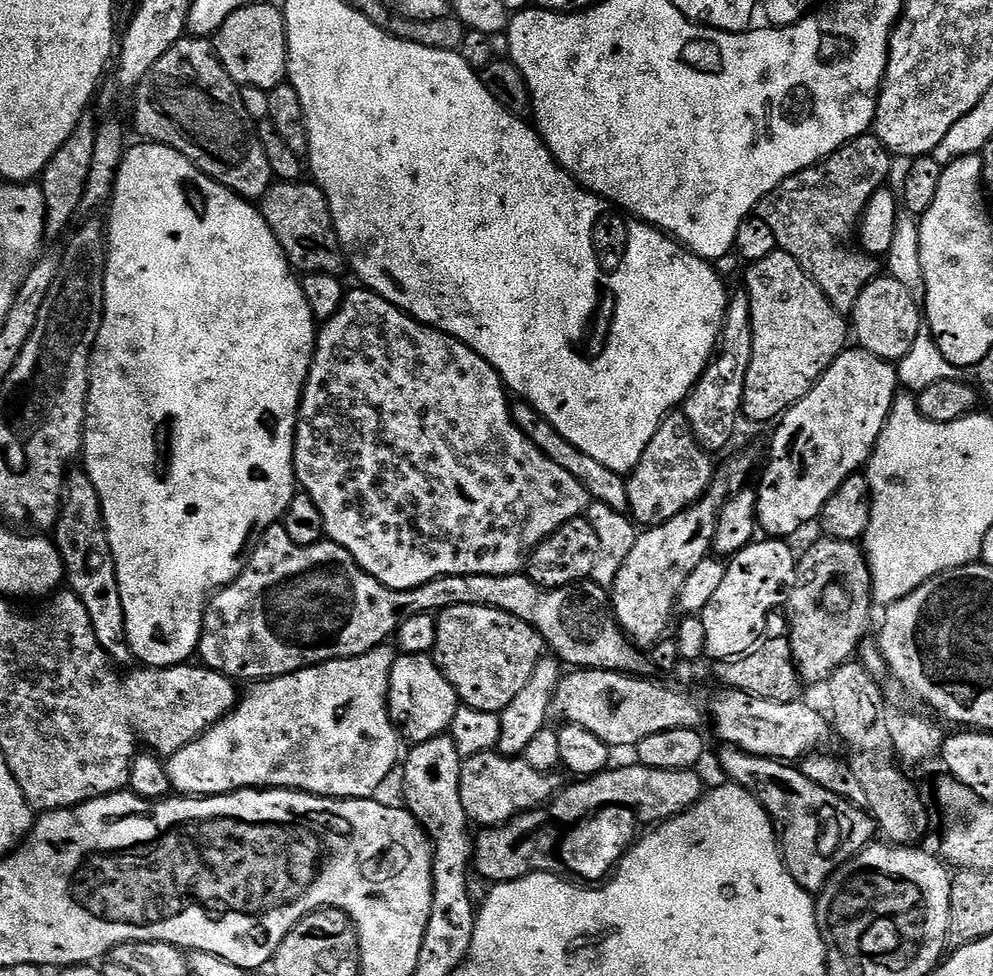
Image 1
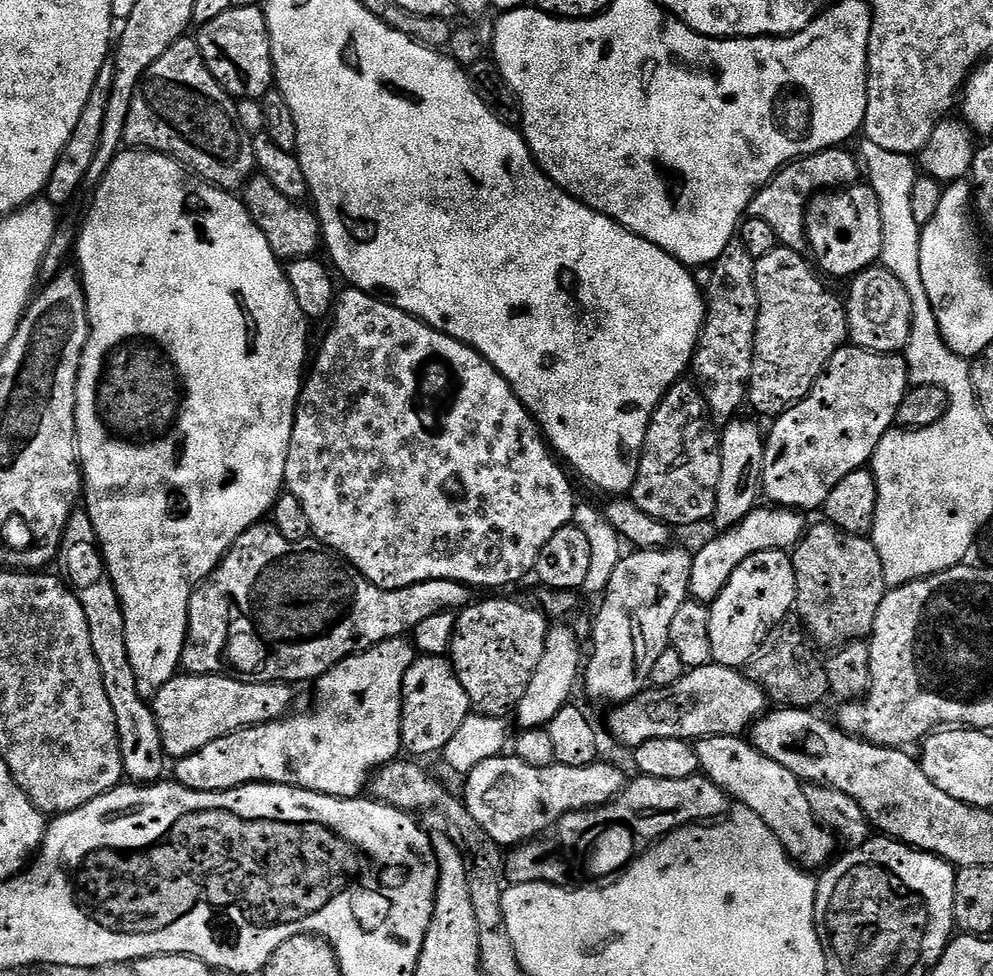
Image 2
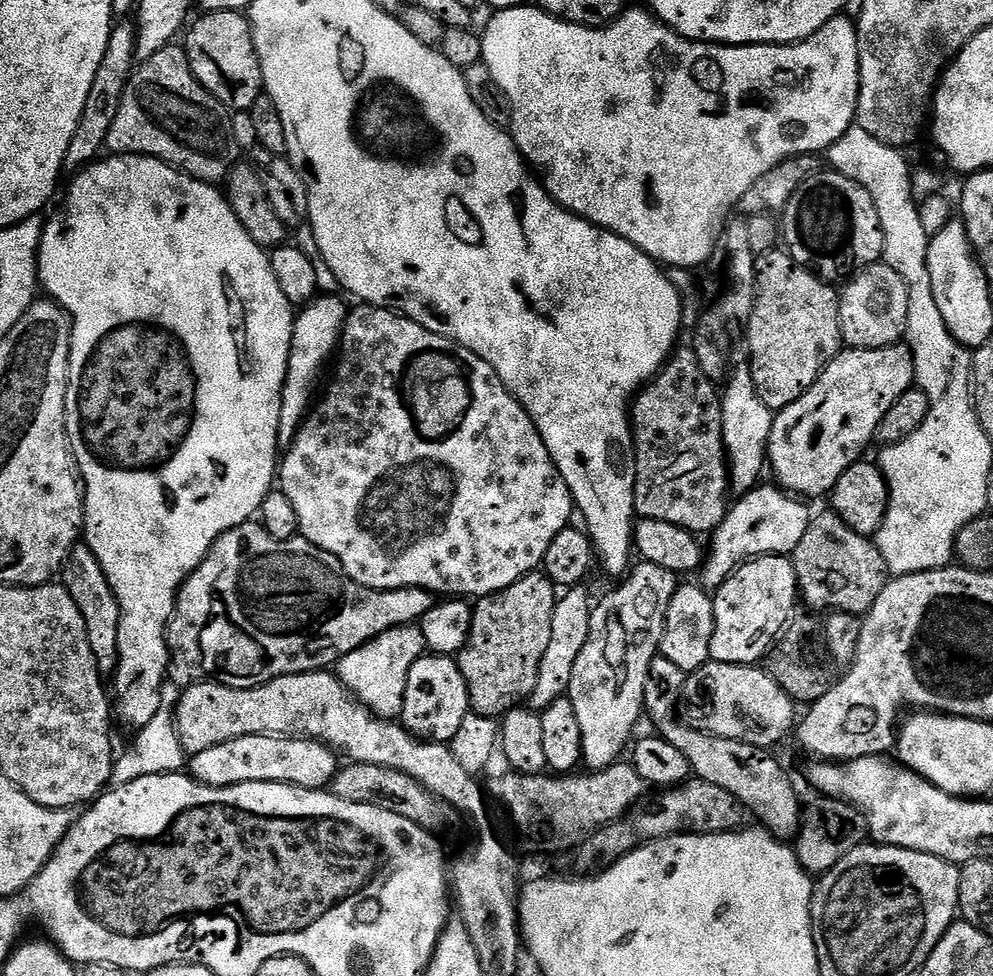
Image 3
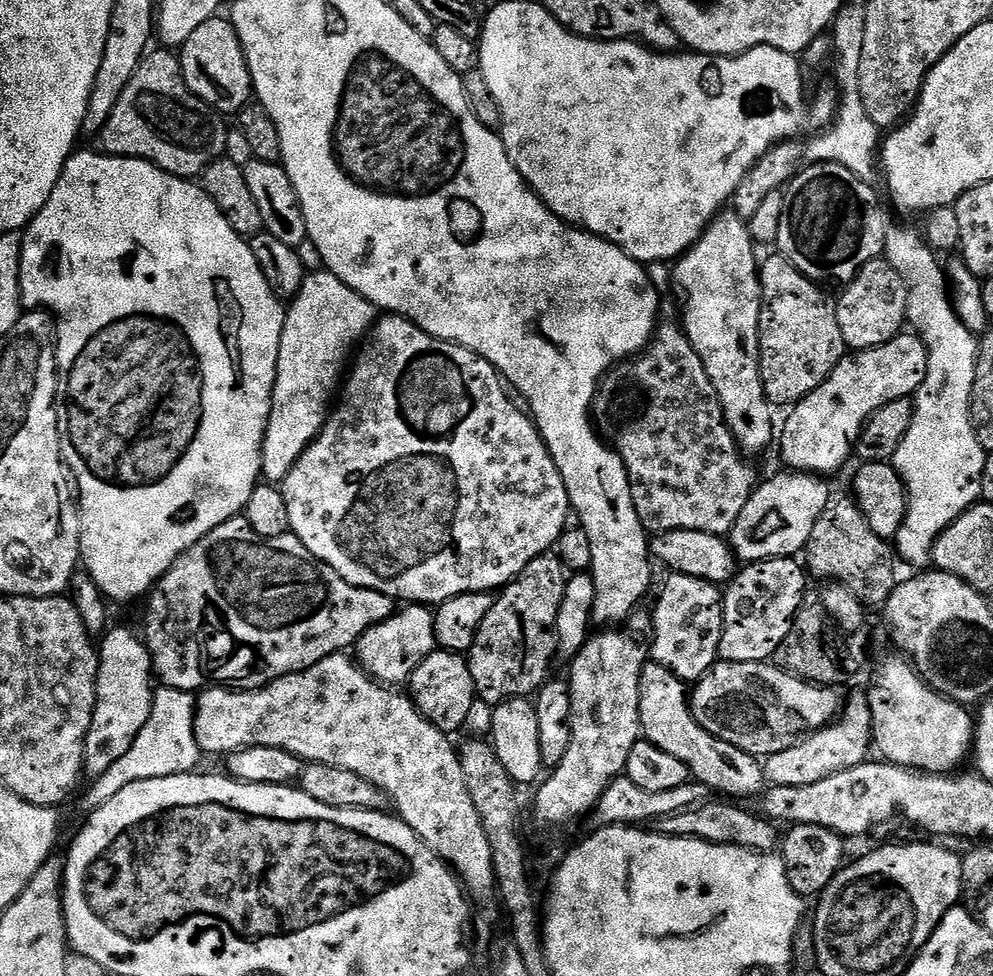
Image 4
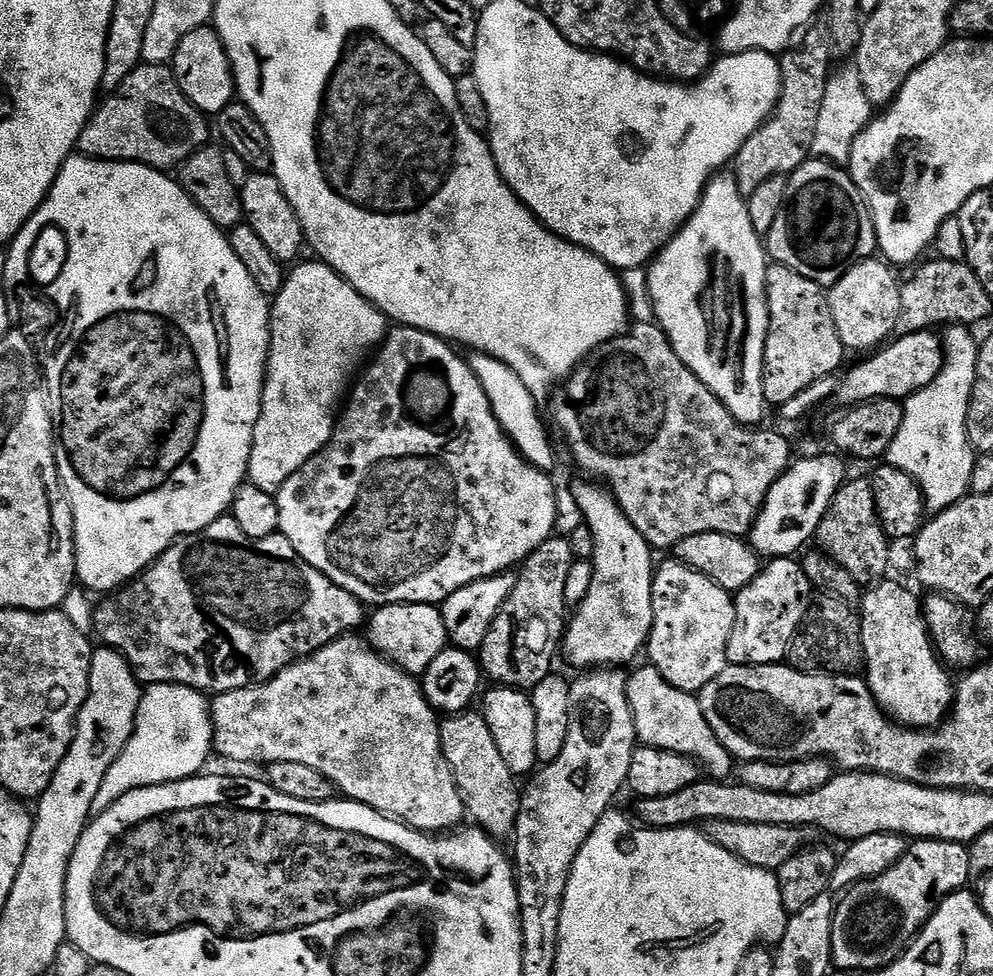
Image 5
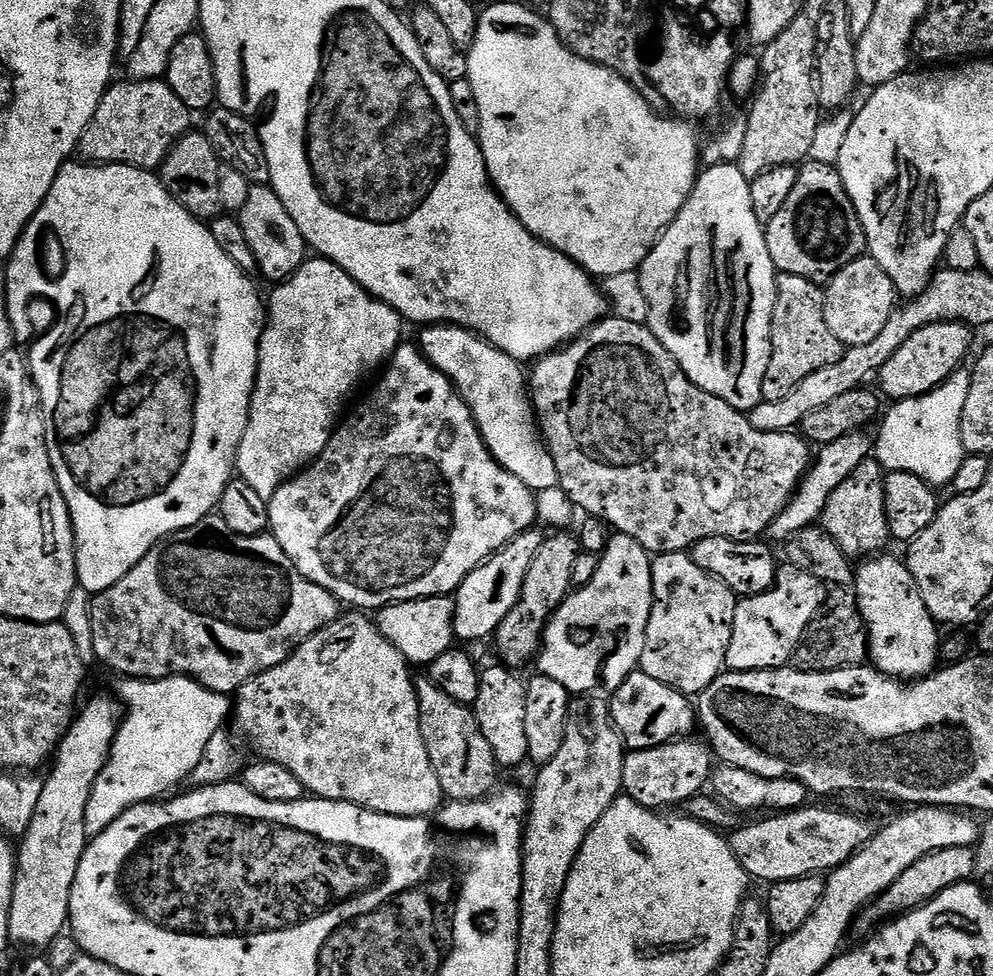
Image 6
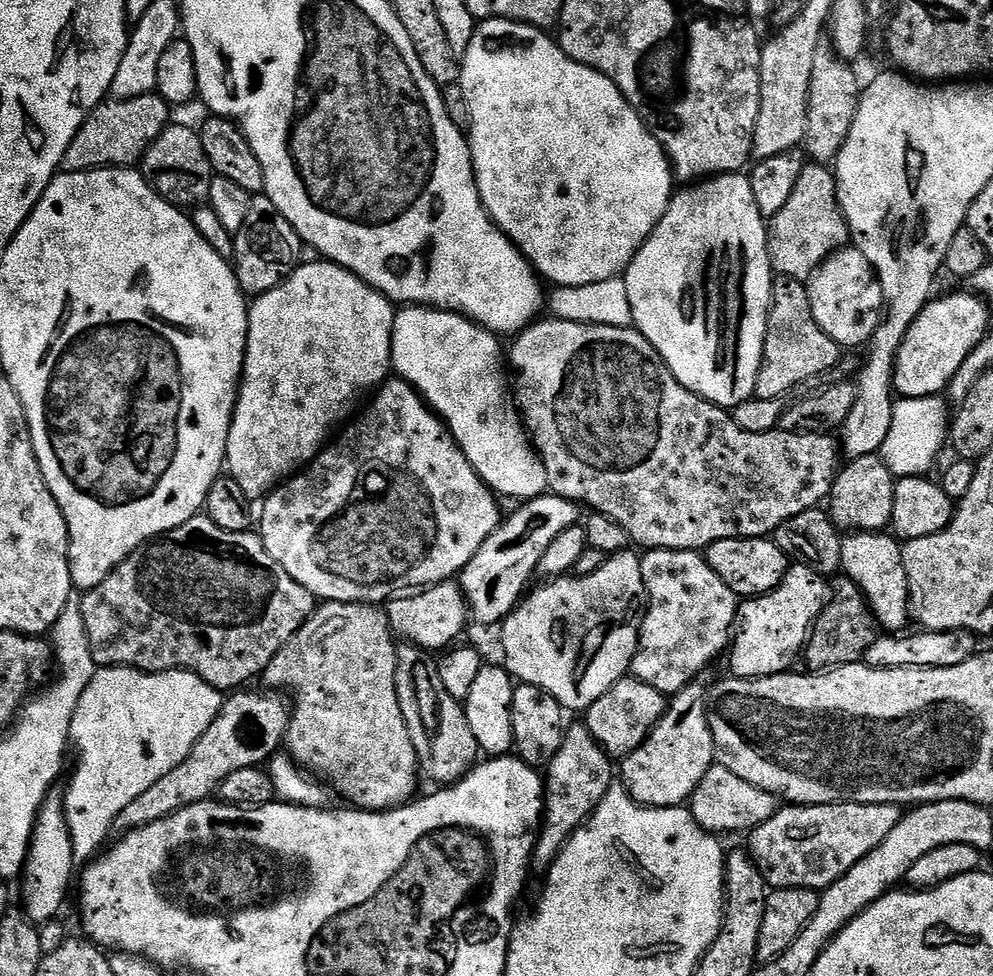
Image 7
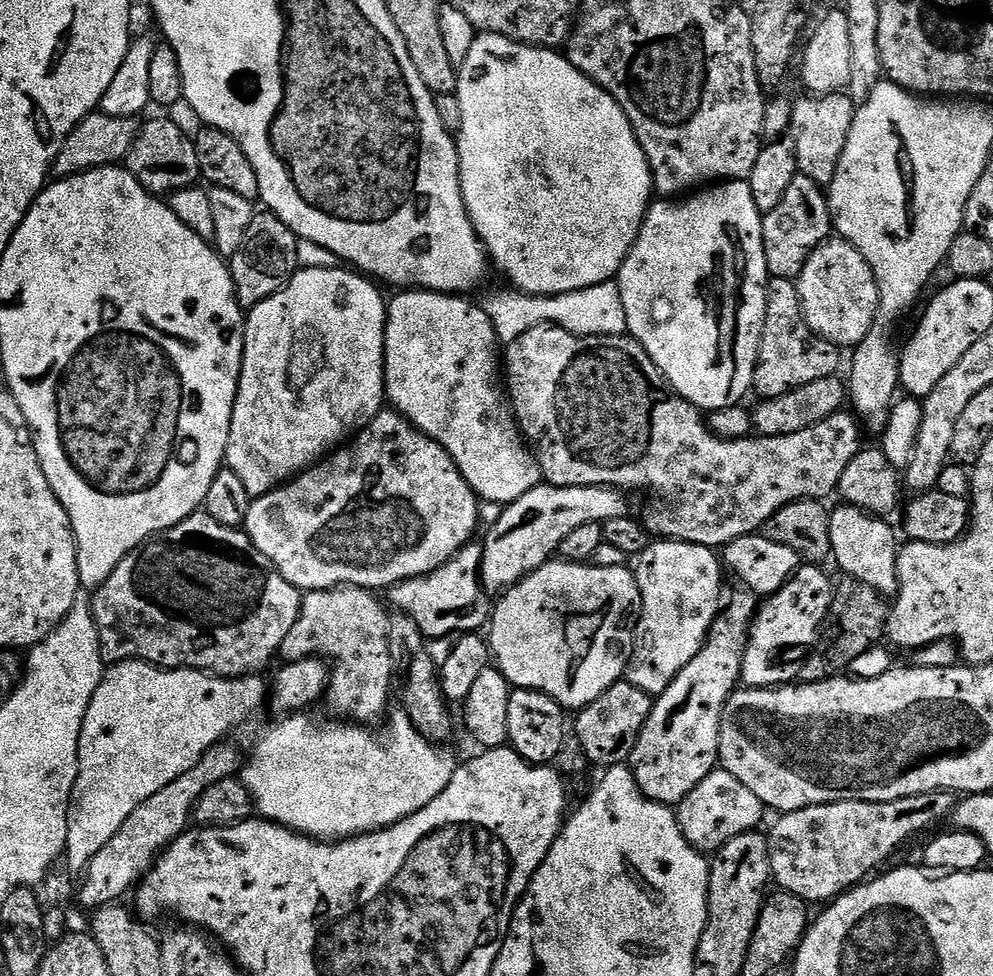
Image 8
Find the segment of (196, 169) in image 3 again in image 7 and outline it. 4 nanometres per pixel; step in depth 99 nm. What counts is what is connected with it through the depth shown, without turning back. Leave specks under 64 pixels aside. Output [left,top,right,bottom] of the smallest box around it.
[64,96,170,172]

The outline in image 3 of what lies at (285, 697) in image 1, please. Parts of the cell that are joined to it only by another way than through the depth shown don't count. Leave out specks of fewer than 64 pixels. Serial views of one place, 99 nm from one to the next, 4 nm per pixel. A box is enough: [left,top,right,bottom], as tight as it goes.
[186,623,426,789]

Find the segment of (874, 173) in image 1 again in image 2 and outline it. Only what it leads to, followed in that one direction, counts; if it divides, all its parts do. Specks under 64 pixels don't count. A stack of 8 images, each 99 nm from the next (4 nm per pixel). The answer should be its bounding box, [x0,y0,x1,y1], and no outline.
[751,146,862,253]

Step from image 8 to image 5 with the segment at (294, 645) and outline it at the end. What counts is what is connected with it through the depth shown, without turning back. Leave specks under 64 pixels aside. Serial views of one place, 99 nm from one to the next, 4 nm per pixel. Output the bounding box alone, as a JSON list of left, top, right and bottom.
[210,635,466,834]

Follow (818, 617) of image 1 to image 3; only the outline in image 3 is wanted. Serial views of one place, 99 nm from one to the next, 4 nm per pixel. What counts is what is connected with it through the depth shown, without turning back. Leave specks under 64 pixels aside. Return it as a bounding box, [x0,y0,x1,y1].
[790,512,890,614]

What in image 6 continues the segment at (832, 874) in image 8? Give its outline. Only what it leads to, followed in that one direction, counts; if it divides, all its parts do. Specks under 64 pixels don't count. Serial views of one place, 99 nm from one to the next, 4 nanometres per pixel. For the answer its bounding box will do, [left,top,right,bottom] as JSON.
[731,807,874,886]

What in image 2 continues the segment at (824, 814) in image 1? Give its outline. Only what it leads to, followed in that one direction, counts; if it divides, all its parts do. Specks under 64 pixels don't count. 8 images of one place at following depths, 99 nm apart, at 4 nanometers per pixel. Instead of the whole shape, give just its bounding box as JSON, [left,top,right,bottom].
[694,736,838,870]

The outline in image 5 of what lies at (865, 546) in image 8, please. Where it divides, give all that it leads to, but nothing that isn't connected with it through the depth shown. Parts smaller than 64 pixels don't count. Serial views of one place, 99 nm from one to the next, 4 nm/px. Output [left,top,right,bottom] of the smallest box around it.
[858,578,954,730]

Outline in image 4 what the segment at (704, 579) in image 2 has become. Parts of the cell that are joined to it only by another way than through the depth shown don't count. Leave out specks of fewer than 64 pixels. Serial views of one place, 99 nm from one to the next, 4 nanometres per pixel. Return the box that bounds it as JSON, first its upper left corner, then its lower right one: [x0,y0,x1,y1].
[730,474,830,561]

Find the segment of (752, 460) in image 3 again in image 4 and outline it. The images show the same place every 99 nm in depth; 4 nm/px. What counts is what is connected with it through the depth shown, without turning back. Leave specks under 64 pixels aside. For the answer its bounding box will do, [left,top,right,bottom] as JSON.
[675,214,774,453]

